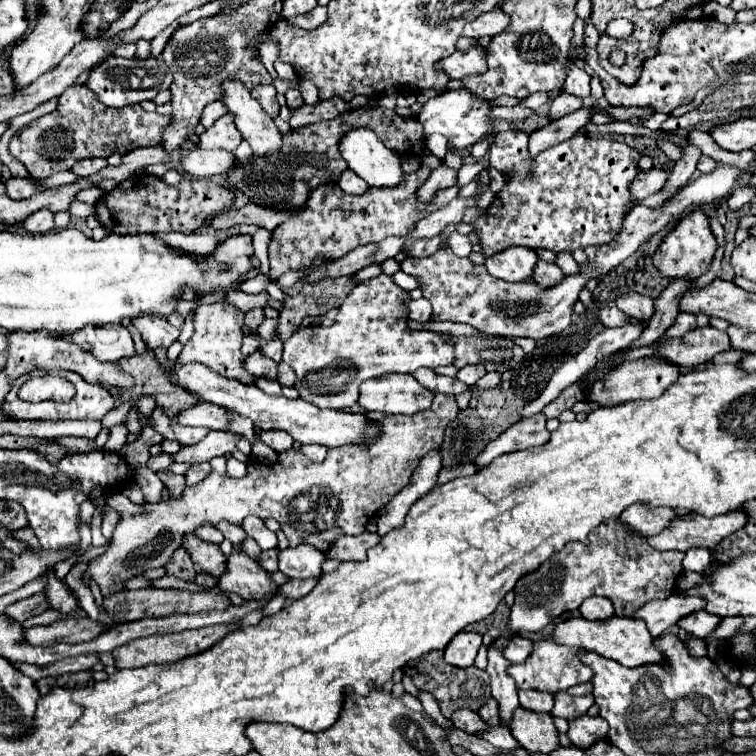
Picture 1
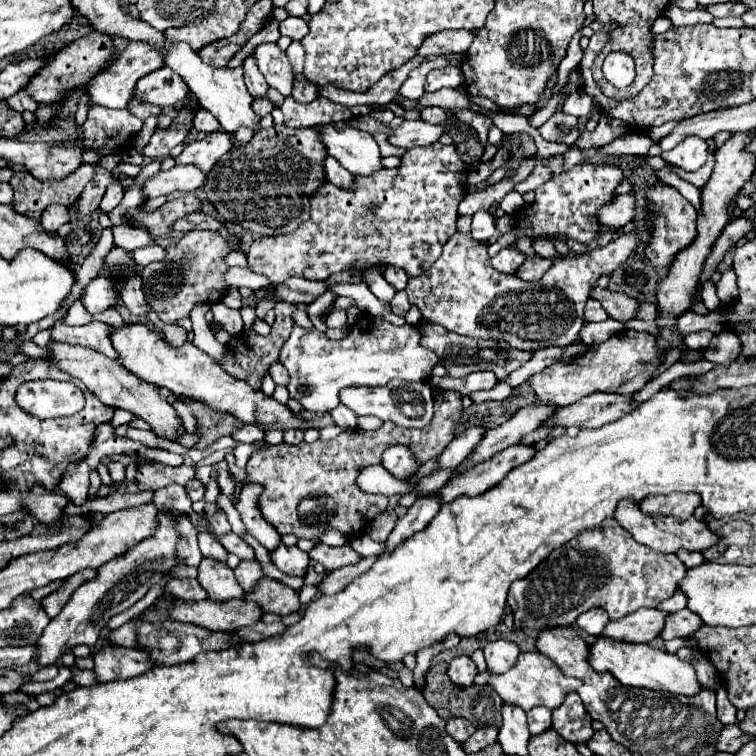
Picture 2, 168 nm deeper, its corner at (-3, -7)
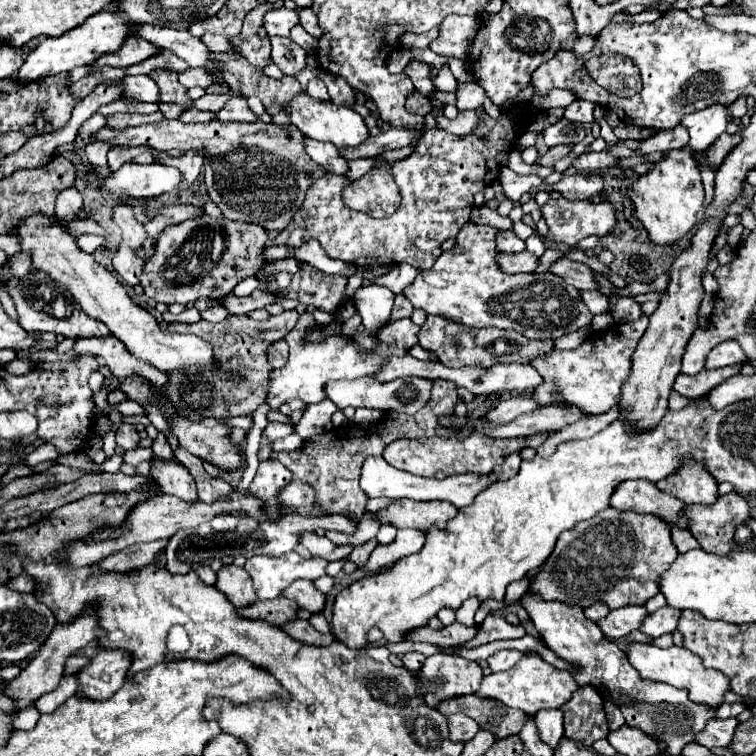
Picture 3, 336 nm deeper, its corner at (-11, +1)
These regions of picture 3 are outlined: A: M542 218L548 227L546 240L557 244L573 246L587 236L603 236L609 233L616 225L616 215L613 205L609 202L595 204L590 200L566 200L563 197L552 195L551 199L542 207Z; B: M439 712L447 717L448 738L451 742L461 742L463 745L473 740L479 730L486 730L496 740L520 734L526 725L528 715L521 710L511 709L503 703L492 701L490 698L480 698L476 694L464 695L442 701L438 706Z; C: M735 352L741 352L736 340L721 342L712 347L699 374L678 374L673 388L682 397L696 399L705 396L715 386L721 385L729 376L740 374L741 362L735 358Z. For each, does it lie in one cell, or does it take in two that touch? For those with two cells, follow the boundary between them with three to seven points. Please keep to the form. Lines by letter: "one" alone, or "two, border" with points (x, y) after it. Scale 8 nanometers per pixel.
A: one
B: two, border (447, 717), (454, 713), (462, 713), (470, 717), (479, 729)
C: two, border (737, 362), (716, 369), (704, 369)

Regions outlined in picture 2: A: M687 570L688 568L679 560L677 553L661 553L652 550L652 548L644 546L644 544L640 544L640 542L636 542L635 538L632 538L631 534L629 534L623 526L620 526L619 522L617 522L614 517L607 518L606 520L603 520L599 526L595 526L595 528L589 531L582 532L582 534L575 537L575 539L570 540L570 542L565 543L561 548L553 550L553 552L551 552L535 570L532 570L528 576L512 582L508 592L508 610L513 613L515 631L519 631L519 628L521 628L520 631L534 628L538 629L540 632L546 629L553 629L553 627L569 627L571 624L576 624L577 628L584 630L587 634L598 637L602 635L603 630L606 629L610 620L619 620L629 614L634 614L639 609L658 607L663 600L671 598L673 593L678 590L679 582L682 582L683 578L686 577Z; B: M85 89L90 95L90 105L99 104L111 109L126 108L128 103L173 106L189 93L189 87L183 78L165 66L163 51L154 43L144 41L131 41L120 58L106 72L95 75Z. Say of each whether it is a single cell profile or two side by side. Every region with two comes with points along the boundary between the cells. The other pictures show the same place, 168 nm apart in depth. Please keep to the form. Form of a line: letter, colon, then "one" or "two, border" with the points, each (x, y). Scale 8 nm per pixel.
A: two, border (610, 619), (600, 607), (595, 606), (583, 611), (575, 619), (575, 623)
B: two, border (164, 66), (143, 75), (134, 84), (131, 89), (130, 102)

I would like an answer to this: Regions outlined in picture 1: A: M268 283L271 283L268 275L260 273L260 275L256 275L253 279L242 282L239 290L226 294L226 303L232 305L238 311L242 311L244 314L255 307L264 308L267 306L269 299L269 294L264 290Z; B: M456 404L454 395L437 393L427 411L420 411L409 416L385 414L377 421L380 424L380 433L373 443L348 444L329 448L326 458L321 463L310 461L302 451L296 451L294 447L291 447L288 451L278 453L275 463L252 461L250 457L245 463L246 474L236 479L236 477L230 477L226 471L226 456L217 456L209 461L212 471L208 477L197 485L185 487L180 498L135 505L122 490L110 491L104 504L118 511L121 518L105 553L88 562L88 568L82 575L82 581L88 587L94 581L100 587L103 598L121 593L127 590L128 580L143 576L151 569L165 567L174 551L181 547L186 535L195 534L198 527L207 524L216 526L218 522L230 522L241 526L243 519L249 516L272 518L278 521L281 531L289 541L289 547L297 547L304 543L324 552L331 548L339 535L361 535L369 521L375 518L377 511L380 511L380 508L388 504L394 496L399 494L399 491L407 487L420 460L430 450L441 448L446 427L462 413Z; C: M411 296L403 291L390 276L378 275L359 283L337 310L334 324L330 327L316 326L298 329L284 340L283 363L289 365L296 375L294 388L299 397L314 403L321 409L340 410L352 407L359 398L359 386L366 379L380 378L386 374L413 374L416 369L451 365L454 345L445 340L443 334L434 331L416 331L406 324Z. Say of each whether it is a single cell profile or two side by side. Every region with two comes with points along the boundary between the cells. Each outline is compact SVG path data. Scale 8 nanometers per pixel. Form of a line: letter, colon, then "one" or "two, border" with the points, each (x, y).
A: two, border (239, 289), (248, 294), (264, 290)
B: one
C: one

